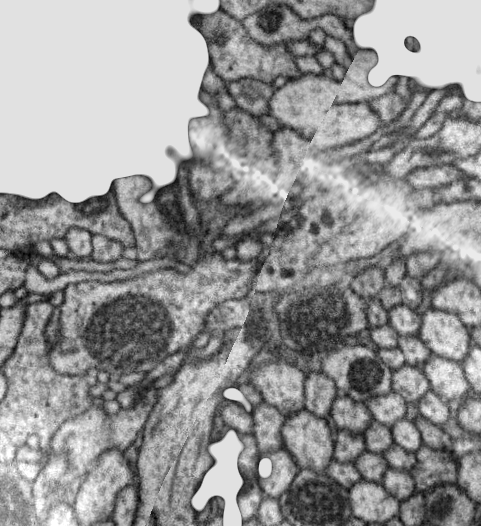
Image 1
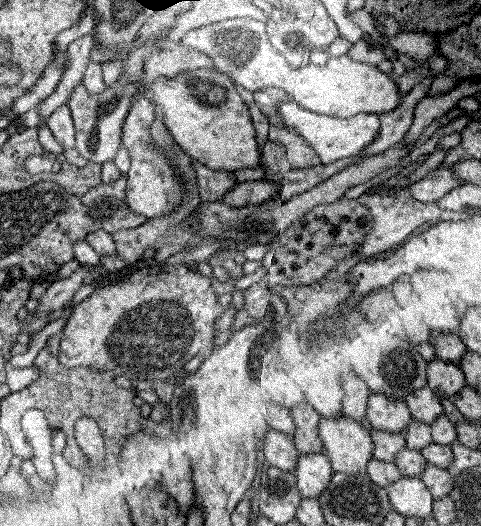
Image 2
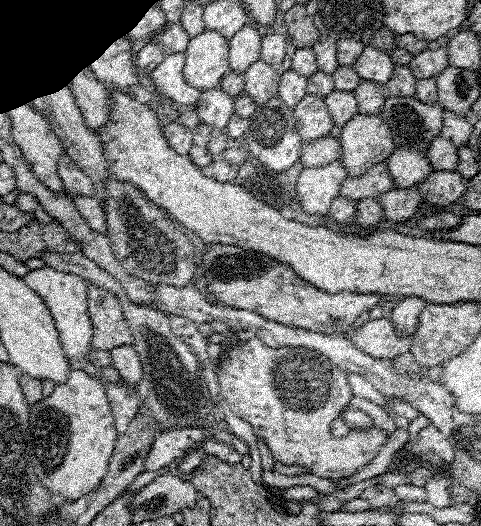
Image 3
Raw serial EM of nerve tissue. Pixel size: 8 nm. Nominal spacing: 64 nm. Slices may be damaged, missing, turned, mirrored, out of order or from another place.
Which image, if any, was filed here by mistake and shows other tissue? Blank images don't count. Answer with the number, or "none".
none

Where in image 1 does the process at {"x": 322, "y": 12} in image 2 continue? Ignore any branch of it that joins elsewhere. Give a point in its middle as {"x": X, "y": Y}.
{"x": 303, "y": 47}

